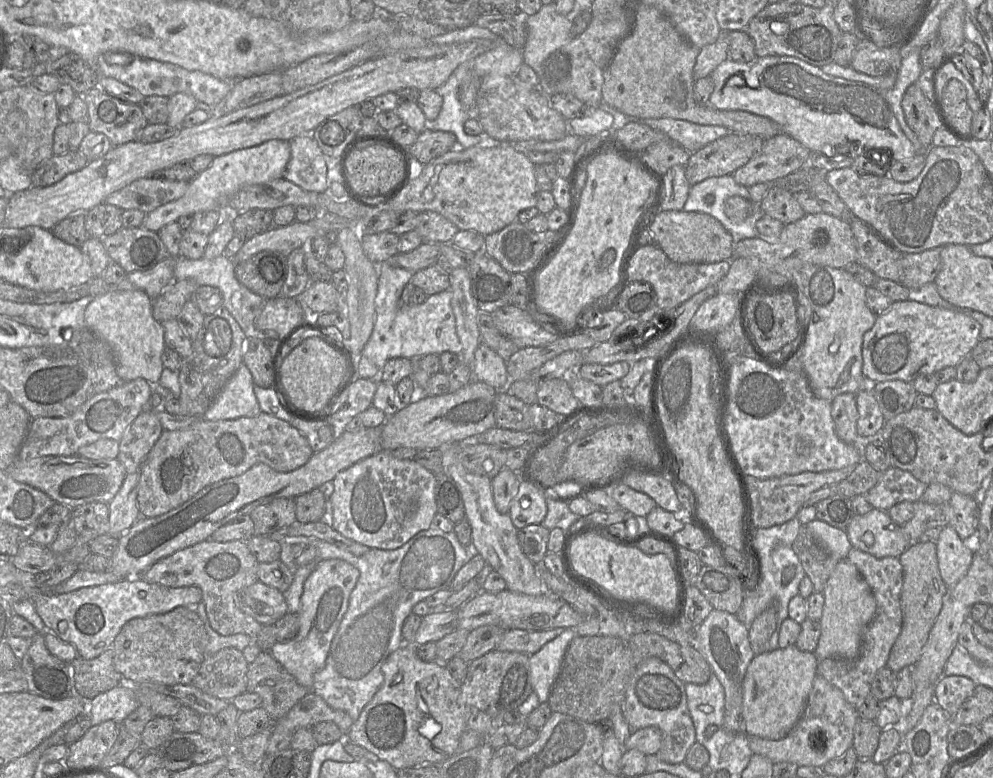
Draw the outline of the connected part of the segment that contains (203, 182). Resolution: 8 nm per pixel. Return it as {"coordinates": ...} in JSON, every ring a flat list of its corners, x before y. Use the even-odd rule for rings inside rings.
{"coordinates":[[269,140,257,146,214,157,212,164,189,182,184,196,146,214,142,227,157,233,165,225,177,222,181,216,212,210,224,211,226,215,230,199,241,188,282,178,289,160,290,144,283,140]]}

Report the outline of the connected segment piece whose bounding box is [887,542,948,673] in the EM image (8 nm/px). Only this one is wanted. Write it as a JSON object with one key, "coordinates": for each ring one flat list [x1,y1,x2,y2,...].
{"coordinates":[[934,542,912,543,899,557,903,567,901,591,902,628,887,661,887,667,894,673,905,667,916,665,929,638,930,631,938,617,947,586,944,583,937,560,937,546]]}

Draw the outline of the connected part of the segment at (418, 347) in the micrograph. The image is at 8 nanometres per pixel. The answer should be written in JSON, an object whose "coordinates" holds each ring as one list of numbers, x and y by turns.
{"coordinates":[[390,262,378,266,378,290,375,297,375,324,373,332,362,350,362,355,382,369,388,360,397,357,417,360,427,354,451,352,461,354,462,344,456,330,455,315,451,306,452,291,444,290,426,297,419,305,398,307,404,287,411,282,413,272,393,266]]}

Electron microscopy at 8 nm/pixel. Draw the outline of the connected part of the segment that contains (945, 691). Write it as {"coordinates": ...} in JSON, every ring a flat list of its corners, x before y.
{"coordinates":[[943,676,935,686,935,702,954,716,974,693,976,684,965,676]]}

